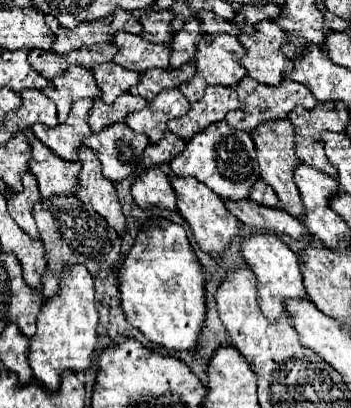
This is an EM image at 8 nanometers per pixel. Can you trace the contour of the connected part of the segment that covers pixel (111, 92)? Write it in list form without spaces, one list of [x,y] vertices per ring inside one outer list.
[[[113,61],[109,63],[101,63],[101,65],[95,65],[91,67],[91,73],[95,75],[95,81],[97,81],[97,87],[101,89],[101,99],[105,103],[111,103],[117,99],[117,95],[129,91],[137,79],[139,79],[139,73],[135,71],[129,71]]]

